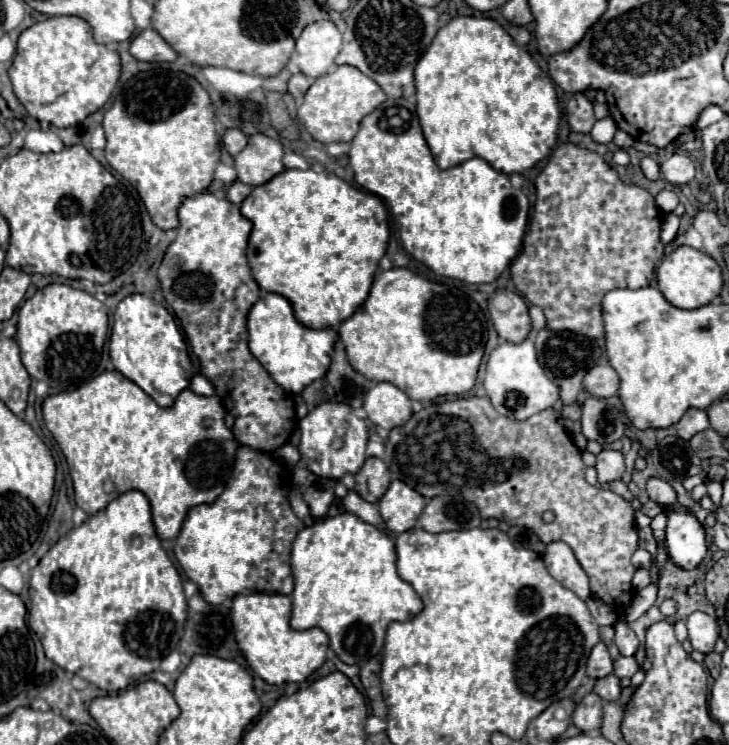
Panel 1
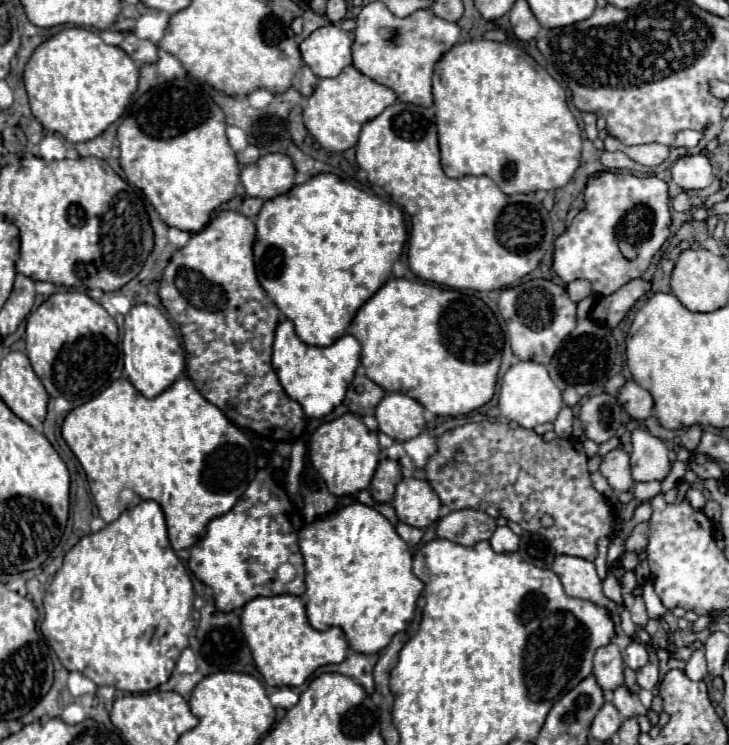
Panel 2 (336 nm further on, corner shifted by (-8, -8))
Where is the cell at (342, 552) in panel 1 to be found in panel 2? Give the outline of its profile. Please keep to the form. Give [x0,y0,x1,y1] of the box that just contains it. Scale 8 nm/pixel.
[298,502,424,654]

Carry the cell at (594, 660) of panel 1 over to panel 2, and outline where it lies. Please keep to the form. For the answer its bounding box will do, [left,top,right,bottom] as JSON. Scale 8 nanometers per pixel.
[594,644,624,692]

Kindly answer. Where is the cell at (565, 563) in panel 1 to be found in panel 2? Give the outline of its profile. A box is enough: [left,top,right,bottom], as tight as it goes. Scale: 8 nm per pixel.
[552,556,618,612]

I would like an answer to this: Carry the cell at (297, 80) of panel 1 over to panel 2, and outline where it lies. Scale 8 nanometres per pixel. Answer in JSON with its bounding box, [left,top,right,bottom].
[294,66,318,96]

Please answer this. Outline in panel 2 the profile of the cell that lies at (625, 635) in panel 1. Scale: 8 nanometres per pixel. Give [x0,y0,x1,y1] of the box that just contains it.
[624,640,648,670]

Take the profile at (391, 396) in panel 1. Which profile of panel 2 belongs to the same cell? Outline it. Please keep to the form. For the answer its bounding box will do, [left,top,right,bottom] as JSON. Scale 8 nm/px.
[376,394,426,442]

